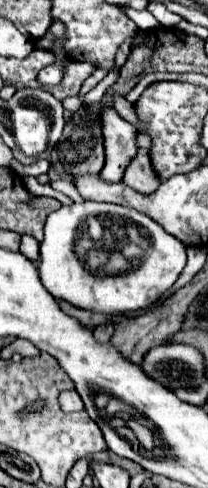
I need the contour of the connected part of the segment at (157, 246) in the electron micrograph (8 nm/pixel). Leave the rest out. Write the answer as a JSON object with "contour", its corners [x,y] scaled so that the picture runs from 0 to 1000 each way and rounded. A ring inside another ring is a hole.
{"contour":[[[361,414],[341,422],[293,422],[284,430],[245,434],[216,455],[216,492],[197,496],[188,508],[197,508],[188,570],[197,570],[197,582],[226,590],[226,598],[264,607],[274,615],[332,619],[361,631],[399,631],[399,635],[505,643],[505,648],[707,631],[726,619],[764,615],[764,607],[851,578],[899,537],[889,500],[861,496],[861,488],[793,475],[736,447],[639,426],[505,418],[505,414]],[[428,443],[543,443],[543,447],[582,443],[601,451],[611,447],[649,451],[659,463],[688,463],[707,471],[707,520],[688,525],[688,537],[659,553],[630,553],[572,566],[505,566],[505,570],[447,566],[409,553],[399,537],[351,516],[351,492],[361,492],[380,459]]]}

